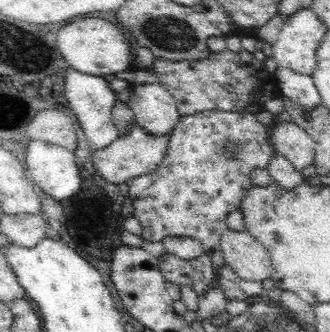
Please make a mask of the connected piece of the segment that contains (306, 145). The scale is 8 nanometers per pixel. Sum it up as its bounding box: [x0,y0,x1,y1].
[271,121,314,171]

